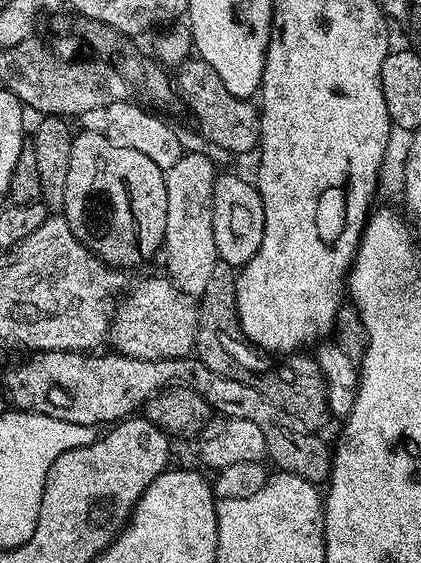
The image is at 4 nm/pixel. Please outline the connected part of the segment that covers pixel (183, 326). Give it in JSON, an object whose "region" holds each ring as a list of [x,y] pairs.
{"region":[[[164,276],[148,278],[130,290],[123,295],[124,303],[121,306],[119,303],[112,315],[111,349],[117,354],[125,354],[138,360],[189,357],[196,349],[197,303]]]}

